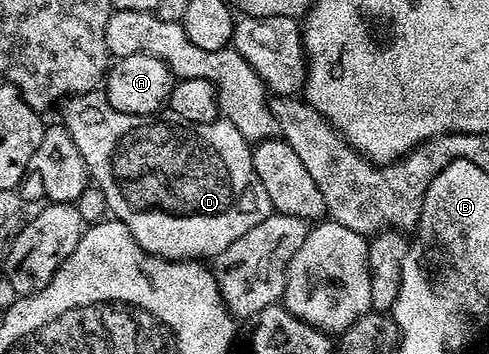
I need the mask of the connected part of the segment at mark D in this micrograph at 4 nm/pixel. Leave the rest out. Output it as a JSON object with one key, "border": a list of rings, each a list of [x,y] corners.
{"border":[[[102,91],[78,93],[76,96],[69,98],[61,106],[61,109],[61,124],[65,125],[72,143],[76,143],[76,147],[86,164],[86,172],[92,178],[93,184],[103,193],[107,210],[120,223],[124,223],[124,227],[128,227],[128,231],[132,231],[132,239],[136,239],[136,243],[145,253],[151,253],[169,261],[213,259],[217,257],[220,251],[224,251],[224,247],[232,247],[232,243],[236,243],[236,239],[240,239],[240,235],[252,231],[252,227],[256,227],[256,223],[264,223],[264,219],[270,217],[272,210],[268,199],[268,191],[264,191],[264,183],[260,183],[260,175],[256,175],[256,167],[252,167],[251,142],[246,141],[244,135],[240,135],[240,131],[236,131],[236,127],[232,127],[230,121],[219,119],[212,123],[195,125],[193,121],[179,121],[177,119],[161,121],[161,116],[158,115],[149,117],[132,115],[124,111],[116,111],[112,107],[112,103],[108,103],[105,92]]]}

